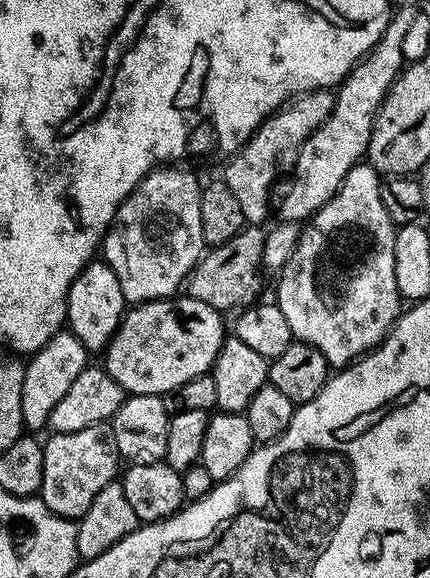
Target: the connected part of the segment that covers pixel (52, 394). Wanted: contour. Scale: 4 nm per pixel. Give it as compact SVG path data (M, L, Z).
M64 328L51 337L39 350L30 355L25 366L25 384L21 384L21 416L23 425L28 431L39 432L51 421L53 408L57 406L61 396L69 392L69 384L81 376L81 372L89 365L89 351L77 340L70 329Z

